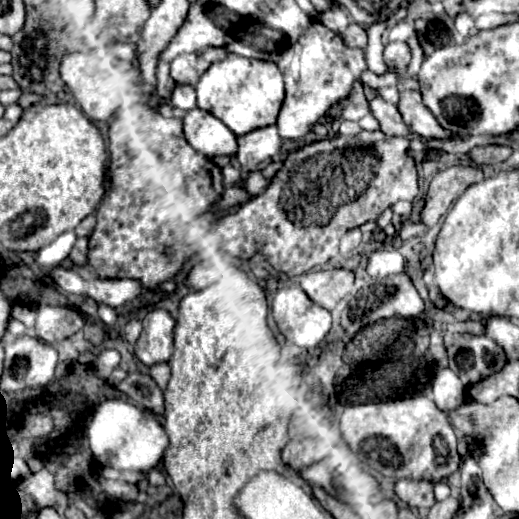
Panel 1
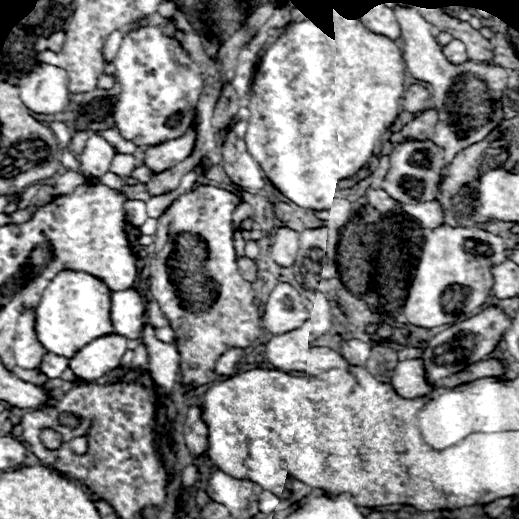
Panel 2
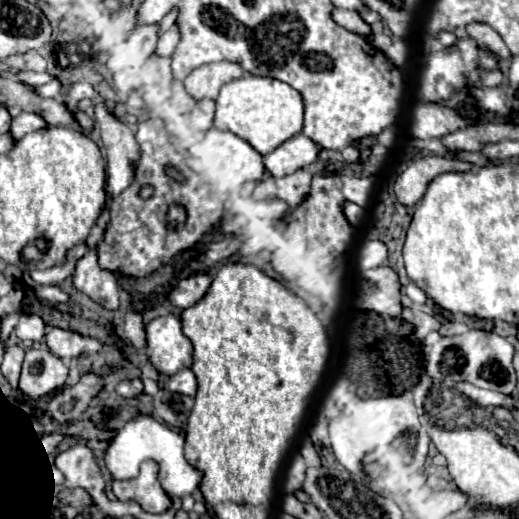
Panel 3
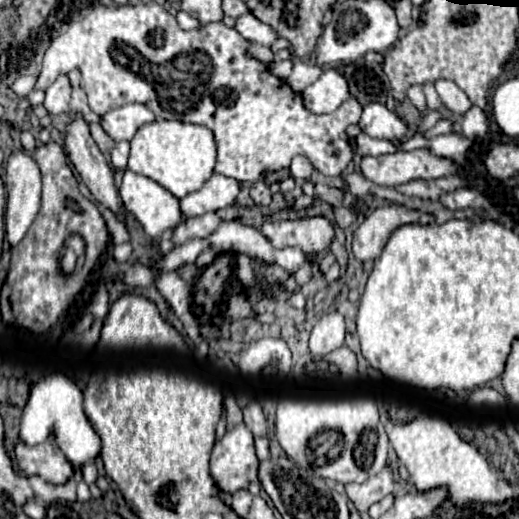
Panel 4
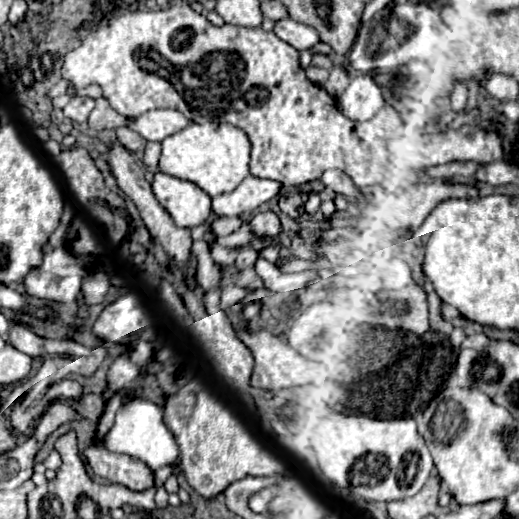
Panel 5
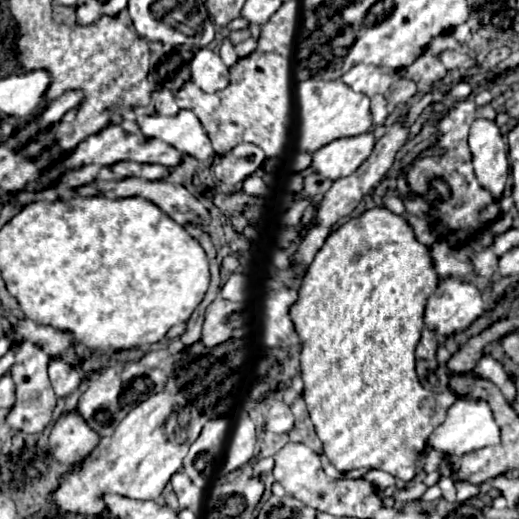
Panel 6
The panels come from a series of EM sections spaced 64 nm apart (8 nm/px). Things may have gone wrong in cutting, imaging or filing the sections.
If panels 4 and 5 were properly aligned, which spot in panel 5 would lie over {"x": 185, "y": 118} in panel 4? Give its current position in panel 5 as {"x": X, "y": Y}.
{"x": 215, "y": 119}

